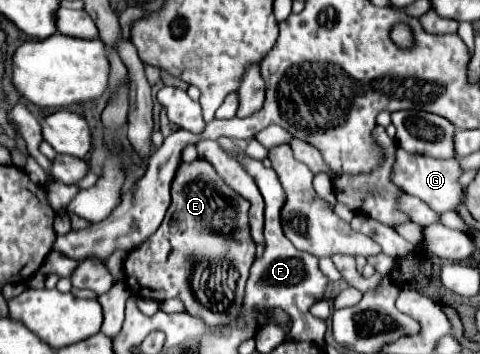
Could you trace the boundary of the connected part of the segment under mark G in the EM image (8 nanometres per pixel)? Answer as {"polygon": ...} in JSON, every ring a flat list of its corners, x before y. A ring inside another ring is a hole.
{"polygon":[[400,147,396,149,394,167,392,167,392,173,390,173,390,181,398,189,420,197,436,213,454,211,456,205,462,205,464,187,460,187,456,183,458,177,460,177,460,167,454,159,434,159,434,157,428,157,428,155,412,155,412,153,408,153]]}

